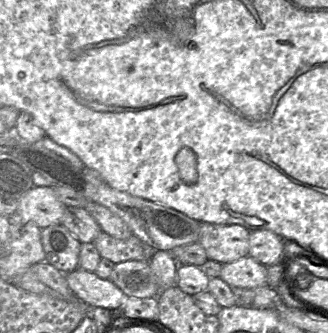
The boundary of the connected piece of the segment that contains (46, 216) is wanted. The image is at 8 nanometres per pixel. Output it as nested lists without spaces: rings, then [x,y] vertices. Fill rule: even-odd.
[[[34,186],[18,200],[16,213],[27,221],[43,229],[61,224],[67,208],[56,196],[50,186]]]

